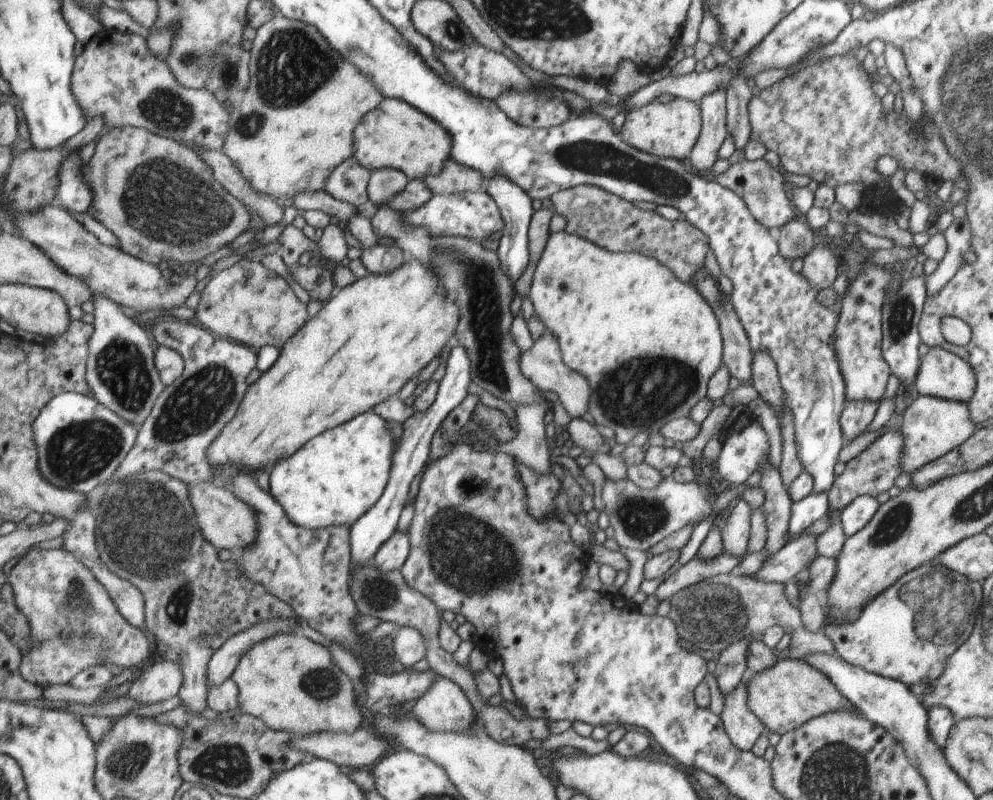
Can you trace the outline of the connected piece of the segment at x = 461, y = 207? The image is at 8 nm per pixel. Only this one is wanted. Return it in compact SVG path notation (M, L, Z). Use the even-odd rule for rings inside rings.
M466 191L454 194L431 194L431 198L415 210L399 212L411 226L425 226L431 236L459 236L459 238L481 241L504 228L501 210L491 200L489 193Z

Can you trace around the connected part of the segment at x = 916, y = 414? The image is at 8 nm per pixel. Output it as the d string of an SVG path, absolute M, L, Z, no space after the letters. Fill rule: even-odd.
M918 395L907 406L899 422L899 432L903 438L903 451L899 458L899 468L905 473L911 474L922 468L927 462L939 459L953 448L959 447L973 434L973 422L971 422L967 405L955 400L941 400L931 396Z

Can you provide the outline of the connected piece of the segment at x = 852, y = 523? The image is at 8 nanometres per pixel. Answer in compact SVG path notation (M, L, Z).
M857 496L841 510L839 519L841 520L843 535L847 538L858 532L871 520L871 516L873 516L877 508L878 503L874 496Z

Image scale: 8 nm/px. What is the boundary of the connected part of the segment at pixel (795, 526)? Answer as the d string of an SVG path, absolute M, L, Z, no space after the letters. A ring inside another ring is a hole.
M827 492L809 494L802 500L793 501L790 508L788 531L791 538L799 536L807 526L826 516L828 506Z

